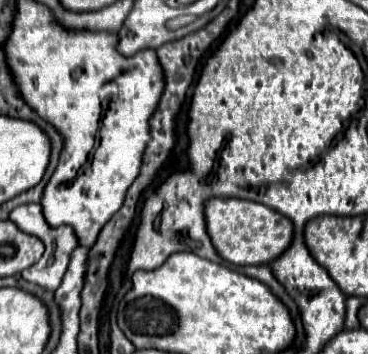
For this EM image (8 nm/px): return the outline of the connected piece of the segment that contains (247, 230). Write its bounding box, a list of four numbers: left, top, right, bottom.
[204,197,292,265]

